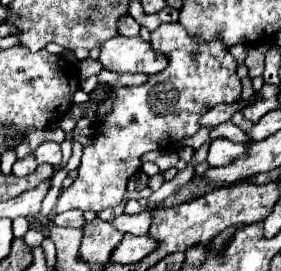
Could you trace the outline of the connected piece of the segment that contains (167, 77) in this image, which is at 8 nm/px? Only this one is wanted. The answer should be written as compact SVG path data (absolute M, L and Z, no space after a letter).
M176 22L176 24L162 24L158 30L152 32L150 44L154 50L166 56L168 66L160 74L148 78L146 84L140 86L122 86L114 88L96 108L98 128L92 138L92 144L84 146L82 164L78 168L78 176L70 188L60 192L56 212L66 212L72 208L78 210L94 210L102 212L108 206L118 206L126 194L128 180L140 170L140 158L150 150L172 150L184 138L194 136L200 130L200 118L216 104L222 102L236 102L240 98L240 78L236 74L236 60L230 56L228 50L222 48L222 42L214 40L208 44L198 44L190 34Z

